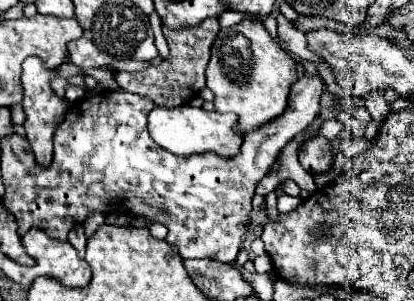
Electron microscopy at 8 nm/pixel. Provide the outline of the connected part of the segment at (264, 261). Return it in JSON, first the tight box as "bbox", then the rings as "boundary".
{"bbox":[253,253,273,273],"boundary":[[[266,253],[260,256],[256,256],[253,260],[253,263],[257,273],[269,273],[273,270],[272,260]]]}

